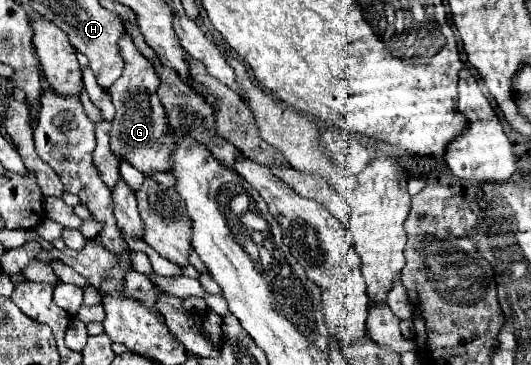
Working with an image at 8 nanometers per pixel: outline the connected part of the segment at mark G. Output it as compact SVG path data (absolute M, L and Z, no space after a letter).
M124 32L124 36L118 40L118 50L124 60L124 72L122 76L110 86L108 94L112 96L112 104L116 106L116 116L112 120L112 132L110 132L110 146L118 160L128 160L132 166L136 166L142 174L150 174L152 170L170 170L170 150L172 140L168 136L166 128L166 112L162 110L162 104L158 102L158 74L154 66L148 62L148 58L142 58L138 54L134 42L130 42L130 36Z

